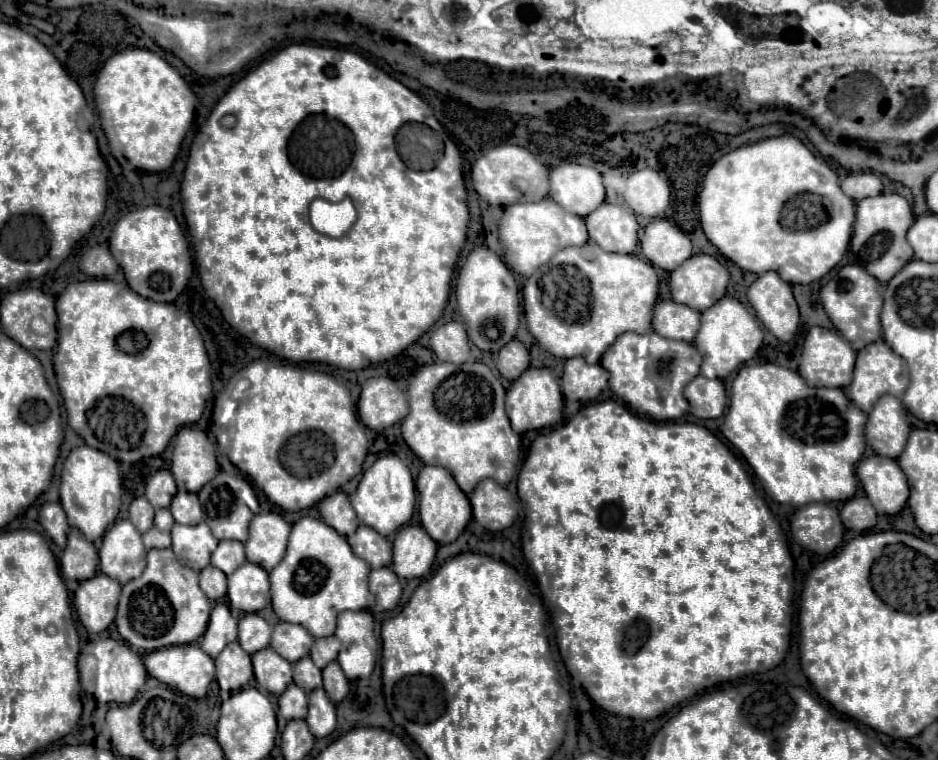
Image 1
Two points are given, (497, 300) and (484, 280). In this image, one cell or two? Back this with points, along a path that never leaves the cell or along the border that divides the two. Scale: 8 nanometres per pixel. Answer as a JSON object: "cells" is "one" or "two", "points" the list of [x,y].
{"cells":"one","points":[[494,281]]}

